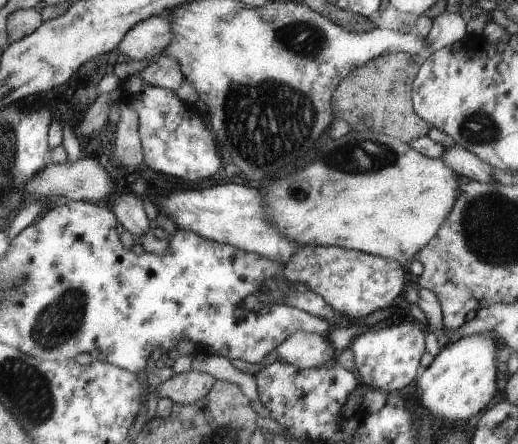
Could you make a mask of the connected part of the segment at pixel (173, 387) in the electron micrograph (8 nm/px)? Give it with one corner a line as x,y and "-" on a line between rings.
192,369
180,374
173,373
169,379
159,384
157,396
170,399
174,404
187,405
201,399
215,380
205,372

